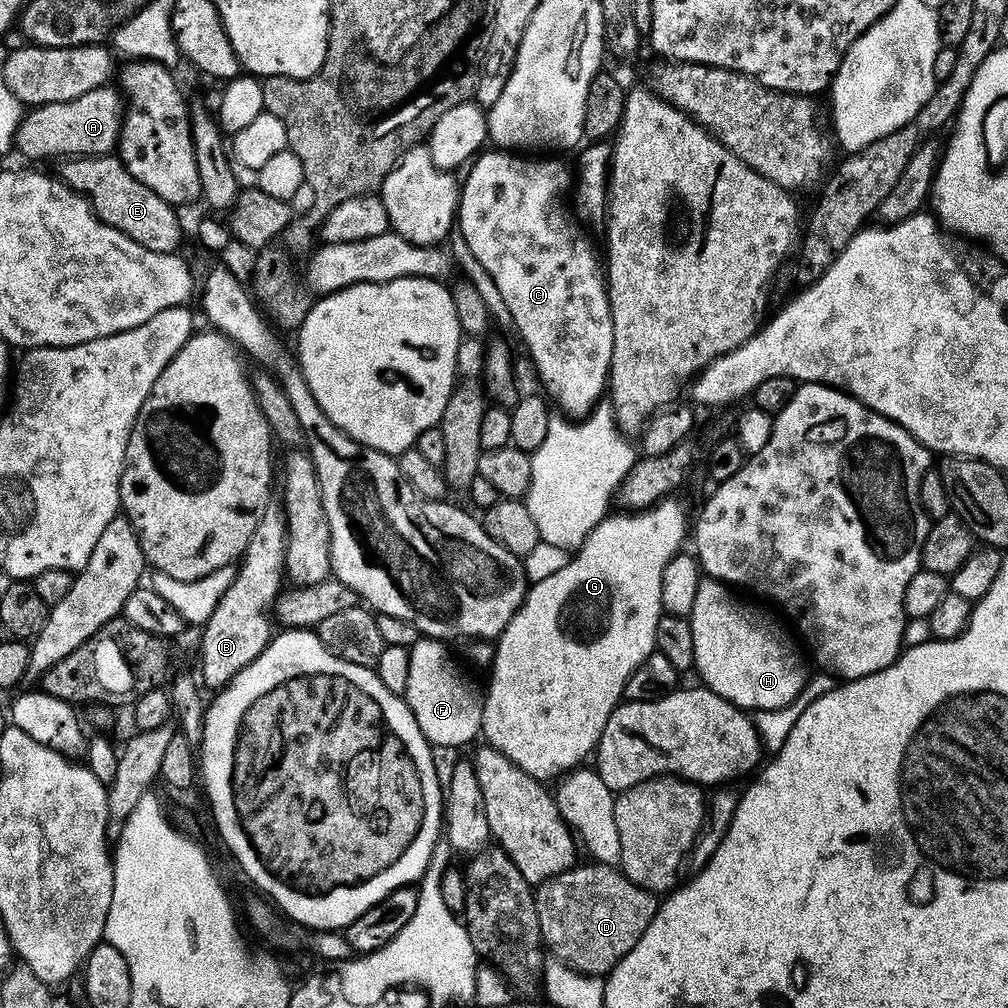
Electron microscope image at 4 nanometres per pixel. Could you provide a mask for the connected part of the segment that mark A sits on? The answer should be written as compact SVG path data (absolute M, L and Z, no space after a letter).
M95 88L70 102L50 102L29 107L20 117L14 141L15 151L20 151L28 160L115 153L120 143L120 125L124 122L126 104L121 93L113 88Z

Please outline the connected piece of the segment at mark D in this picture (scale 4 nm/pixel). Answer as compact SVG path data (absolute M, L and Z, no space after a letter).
M587 863L535 885L536 909L543 947L571 968L600 976L611 972L627 952L634 950L638 938L642 938L654 918L658 900L653 893L630 882L619 867Z

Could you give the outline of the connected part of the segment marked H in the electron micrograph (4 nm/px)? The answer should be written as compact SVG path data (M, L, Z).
M701 579L690 623L694 634L694 665L703 687L745 710L781 708L796 699L806 683L804 660L792 640L767 616L732 597L729 585Z

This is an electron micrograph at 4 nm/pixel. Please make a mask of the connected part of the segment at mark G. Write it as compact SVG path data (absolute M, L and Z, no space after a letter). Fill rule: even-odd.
M665 498L660 500L651 508L645 508L638 512L628 512L615 516L609 514L605 516L602 523L590 533L584 540L584 545L575 553L573 560L568 560L557 572L552 572L549 576L544 576L540 581L533 583L529 587L528 595L524 597L524 604L510 618L510 622L504 628L504 632L495 641L496 658L490 665L492 681L488 684L488 697L484 696L483 703L483 729L482 736L491 747L498 749L510 762L514 762L526 774L536 777L537 780L547 781L547 776L559 777L569 770L575 769L577 765L593 755L596 743L600 740L602 730L606 726L606 718L621 703L626 678L638 667L642 661L653 652L656 647L656 631L658 622L662 615L660 603L662 602L662 570L672 557L681 551L684 544L684 535L690 532L690 516L688 512L679 504L676 498Z

